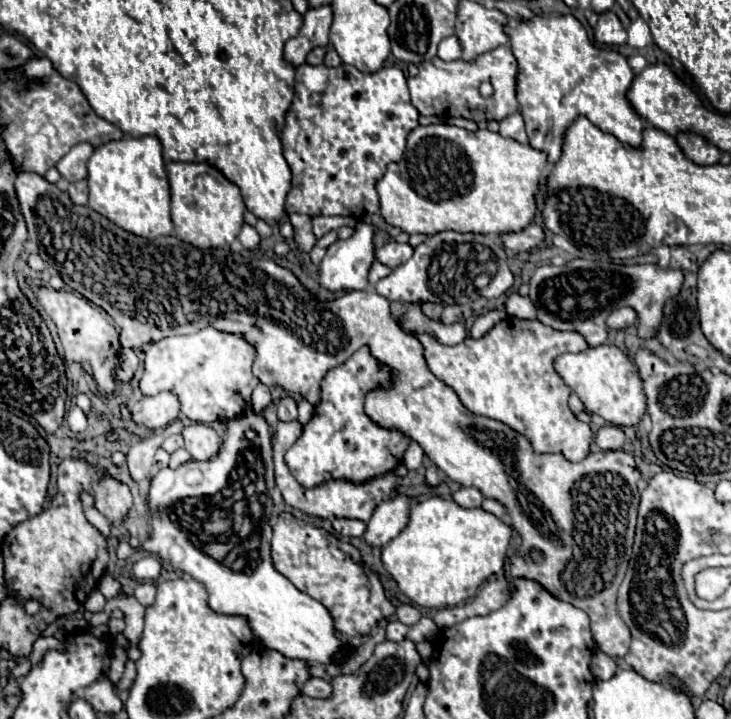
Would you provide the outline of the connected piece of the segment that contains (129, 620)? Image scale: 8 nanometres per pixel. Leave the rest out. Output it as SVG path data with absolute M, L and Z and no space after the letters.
M124 596L108 600L106 608L120 608L124 612L124 638L130 642L130 646L134 646L140 640L140 630L144 628L144 606L134 596Z

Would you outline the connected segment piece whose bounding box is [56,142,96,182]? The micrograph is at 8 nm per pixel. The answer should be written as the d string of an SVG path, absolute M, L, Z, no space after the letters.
M82 142L82 144L76 144L58 164L58 172L68 178L70 182L76 182L76 180L82 180L88 176L88 158L94 154L94 146L88 144L88 142Z

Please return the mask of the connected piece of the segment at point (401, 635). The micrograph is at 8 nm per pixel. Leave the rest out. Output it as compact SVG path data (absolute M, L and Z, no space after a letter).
M390 620L390 622L388 622L388 626L386 626L386 638L388 638L388 640L400 642L400 640L406 638L406 634L408 634L408 626L406 626L406 624L402 624L402 622L398 622L398 620Z

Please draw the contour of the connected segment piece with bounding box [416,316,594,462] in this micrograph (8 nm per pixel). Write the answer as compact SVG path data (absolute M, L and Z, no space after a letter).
M508 316L484 338L464 338L456 346L440 344L430 334L416 334L416 338L424 346L428 370L448 384L470 412L500 420L520 432L530 440L536 454L560 452L570 462L580 462L590 454L594 432L568 408L572 390L554 370L554 360L560 354L590 348L582 334L552 330L540 320Z

